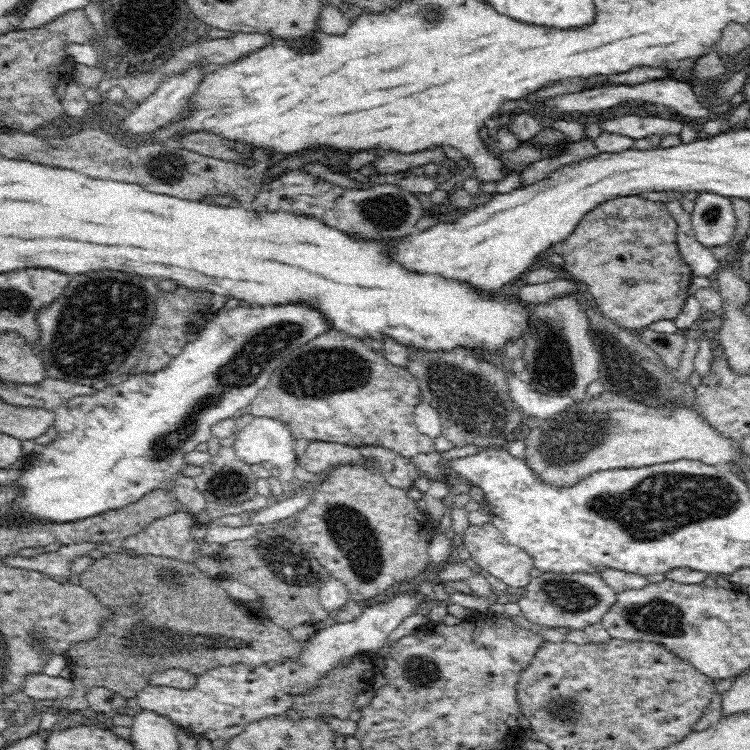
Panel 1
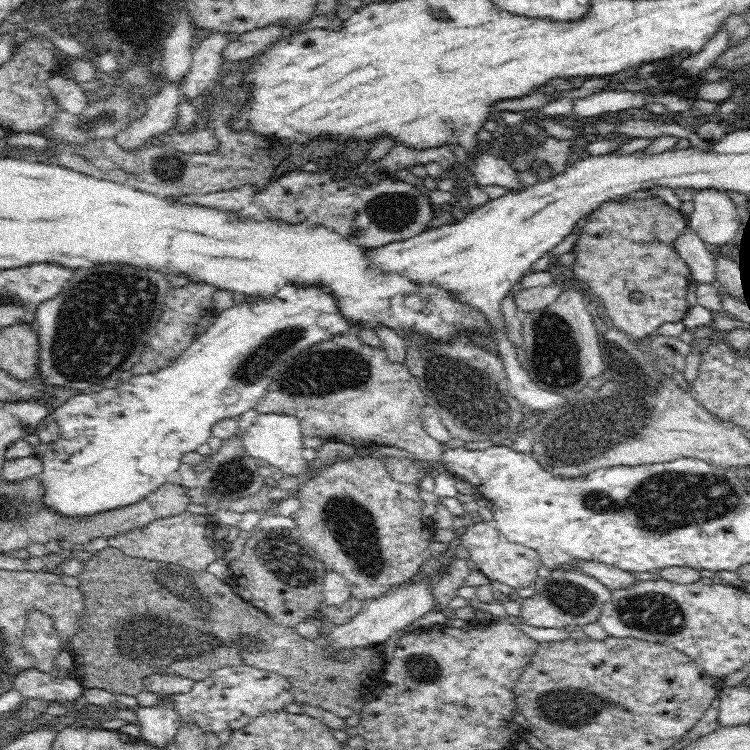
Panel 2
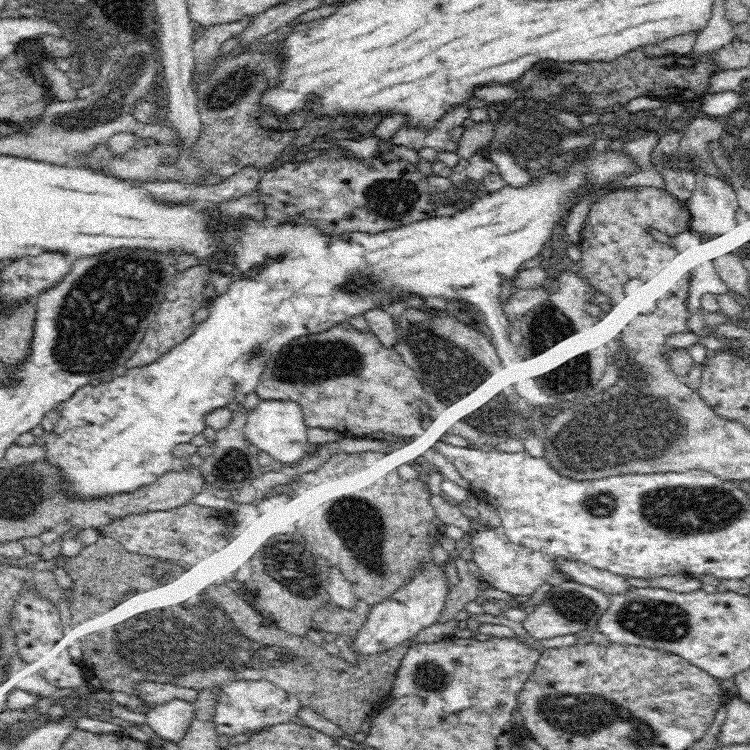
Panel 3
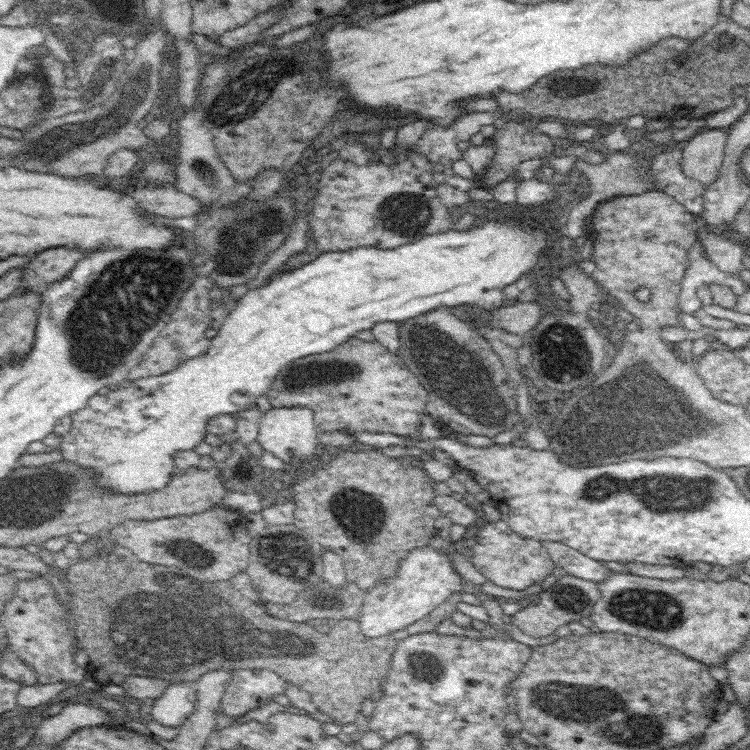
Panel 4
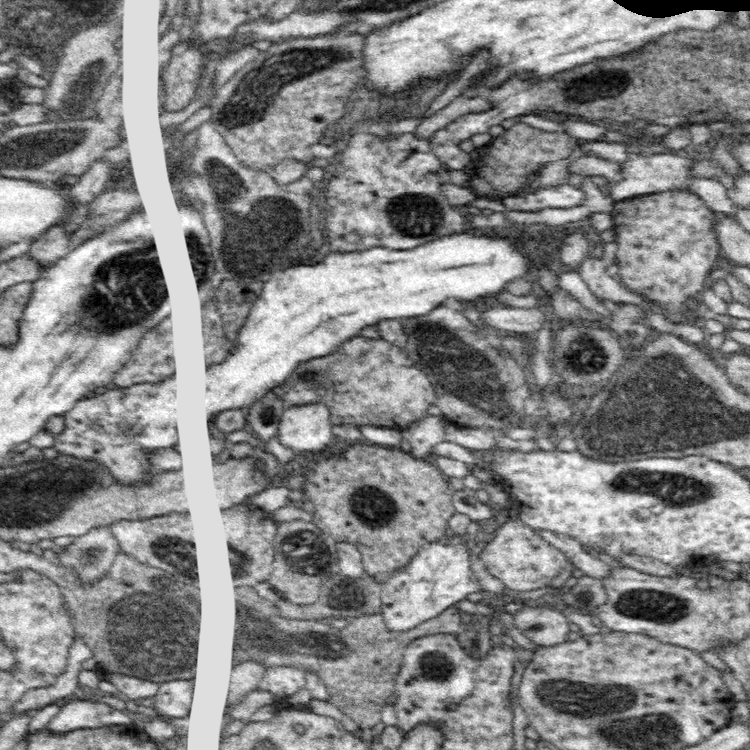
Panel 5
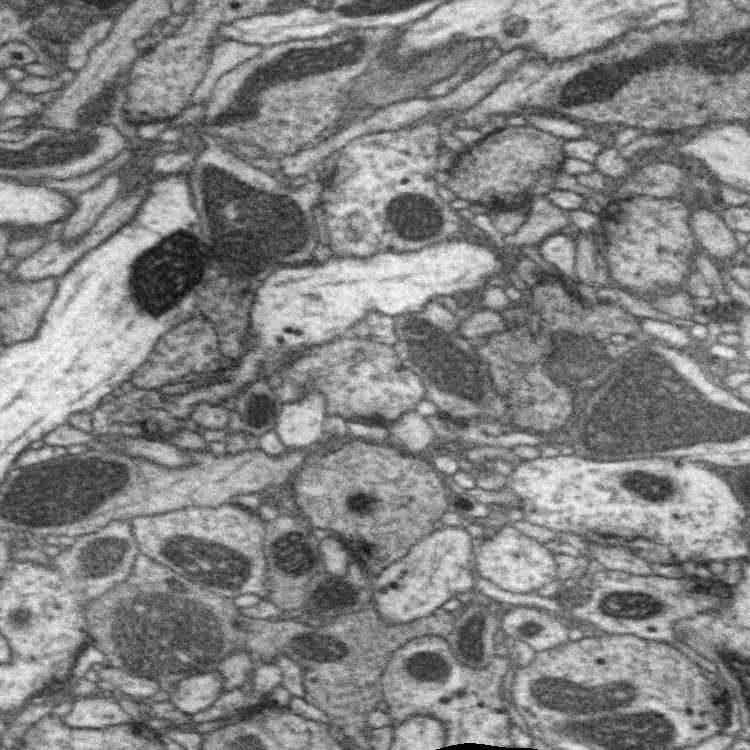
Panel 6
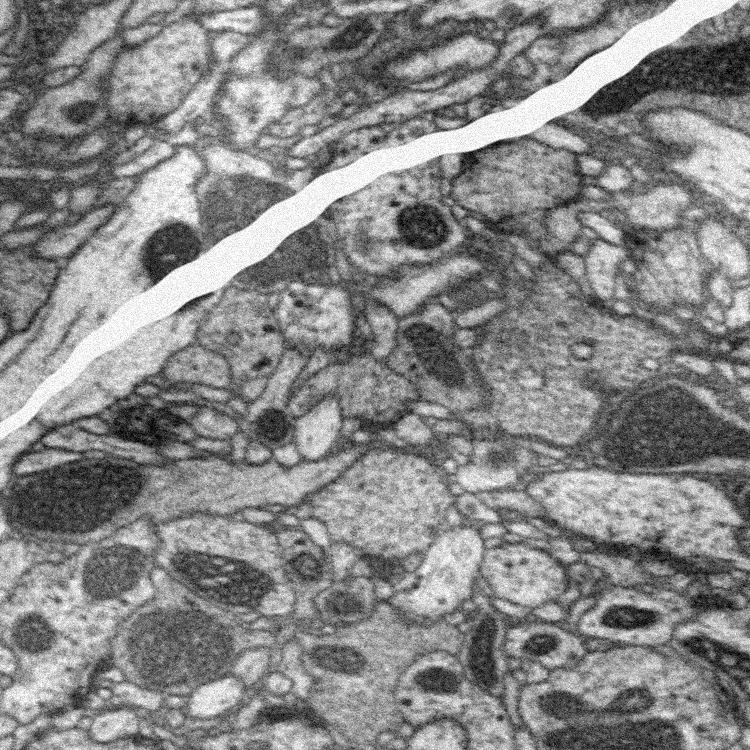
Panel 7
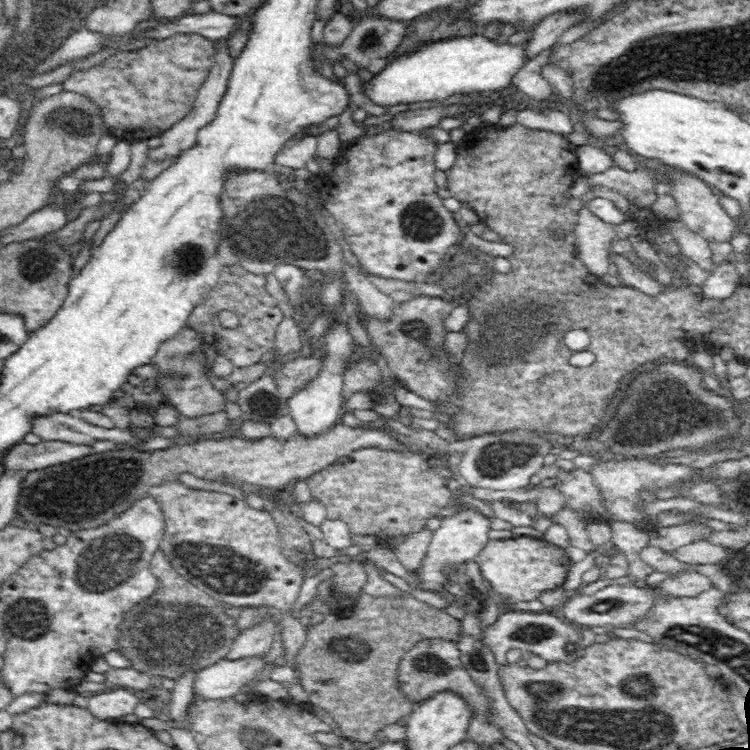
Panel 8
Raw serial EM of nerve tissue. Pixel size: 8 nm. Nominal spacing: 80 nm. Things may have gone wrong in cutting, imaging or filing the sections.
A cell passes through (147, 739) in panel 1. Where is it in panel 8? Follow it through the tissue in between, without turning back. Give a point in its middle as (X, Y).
(225, 680)

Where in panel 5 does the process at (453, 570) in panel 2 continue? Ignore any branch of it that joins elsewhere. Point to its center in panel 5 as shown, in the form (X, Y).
(141, 621)

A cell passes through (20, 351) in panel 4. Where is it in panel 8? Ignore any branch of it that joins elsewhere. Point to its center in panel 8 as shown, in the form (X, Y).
(30, 278)

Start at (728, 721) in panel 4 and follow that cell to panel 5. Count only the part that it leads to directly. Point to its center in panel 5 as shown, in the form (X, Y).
(734, 737)

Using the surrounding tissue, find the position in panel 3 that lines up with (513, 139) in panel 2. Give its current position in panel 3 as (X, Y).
(505, 126)

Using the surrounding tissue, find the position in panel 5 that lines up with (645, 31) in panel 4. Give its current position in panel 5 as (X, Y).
(663, 30)

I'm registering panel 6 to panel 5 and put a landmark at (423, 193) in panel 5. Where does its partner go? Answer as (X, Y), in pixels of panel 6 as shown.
(419, 193)

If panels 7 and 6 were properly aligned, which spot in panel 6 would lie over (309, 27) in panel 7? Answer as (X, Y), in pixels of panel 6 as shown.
(314, 36)

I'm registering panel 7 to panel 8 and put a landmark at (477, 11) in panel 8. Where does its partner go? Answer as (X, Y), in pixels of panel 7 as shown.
(470, 0)

